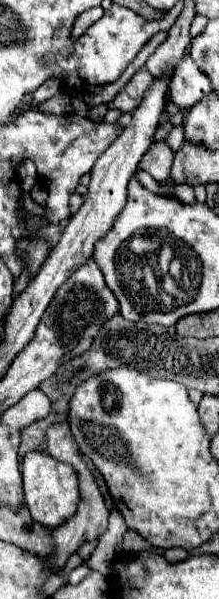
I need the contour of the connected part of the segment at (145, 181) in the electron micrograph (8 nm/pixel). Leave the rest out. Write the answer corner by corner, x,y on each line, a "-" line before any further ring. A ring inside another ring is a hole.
137,170
135,172
135,178
147,188
147,190
151,190
151,192
157,192
157,194
165,194
165,192
169,192
169,190
173,190
173,186
171,186
171,182
169,184
157,184
155,180
153,180
153,176
149,174
149,172
145,172
145,170

